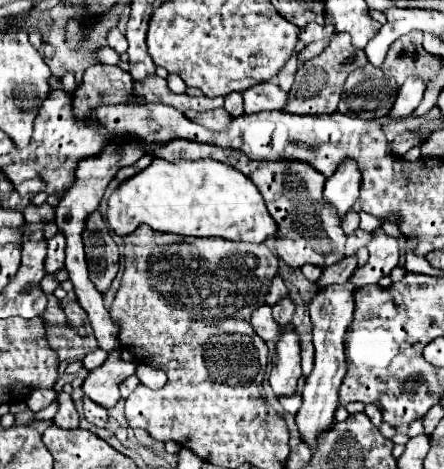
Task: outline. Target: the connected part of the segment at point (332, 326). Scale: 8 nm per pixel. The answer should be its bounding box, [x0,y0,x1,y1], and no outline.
[295,281,355,449]

